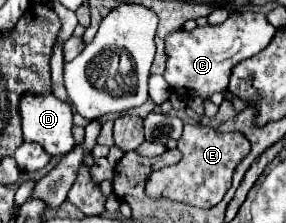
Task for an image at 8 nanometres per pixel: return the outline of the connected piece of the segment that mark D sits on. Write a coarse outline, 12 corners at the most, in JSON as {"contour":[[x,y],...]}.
{"contour":[[23,96],[23,140],[49,156],[75,148],[71,106]]}

